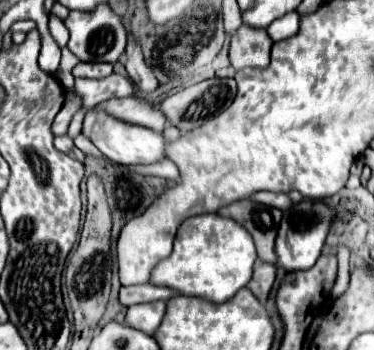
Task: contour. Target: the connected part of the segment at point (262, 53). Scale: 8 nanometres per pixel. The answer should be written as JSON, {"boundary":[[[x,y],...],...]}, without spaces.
{"boundary":[[[239,27],[231,37],[229,59],[235,69],[243,67],[267,67],[273,39],[267,29],[257,31],[255,27]]]}

